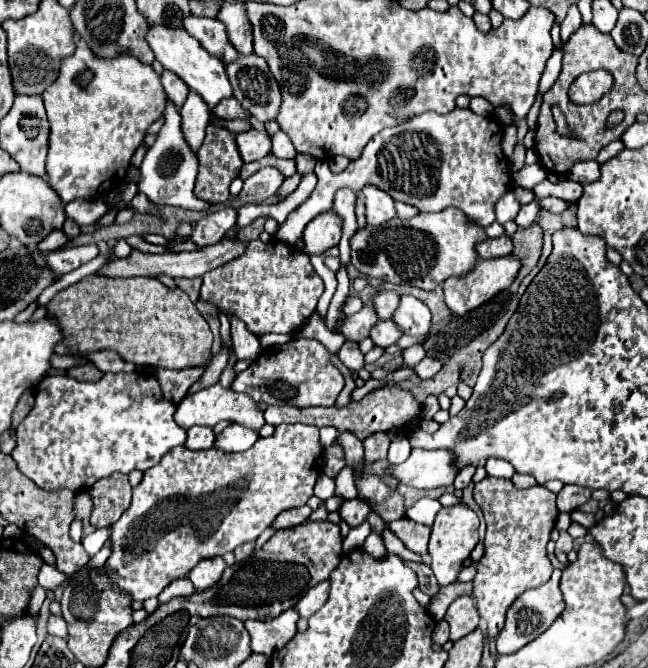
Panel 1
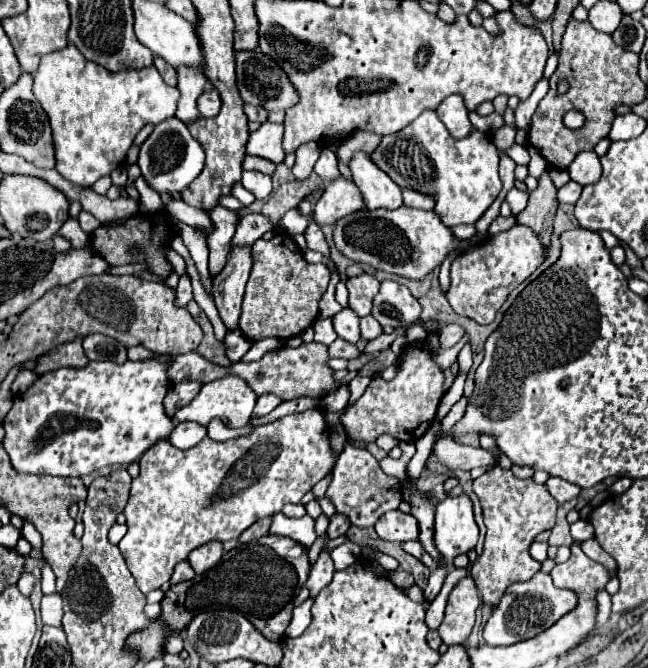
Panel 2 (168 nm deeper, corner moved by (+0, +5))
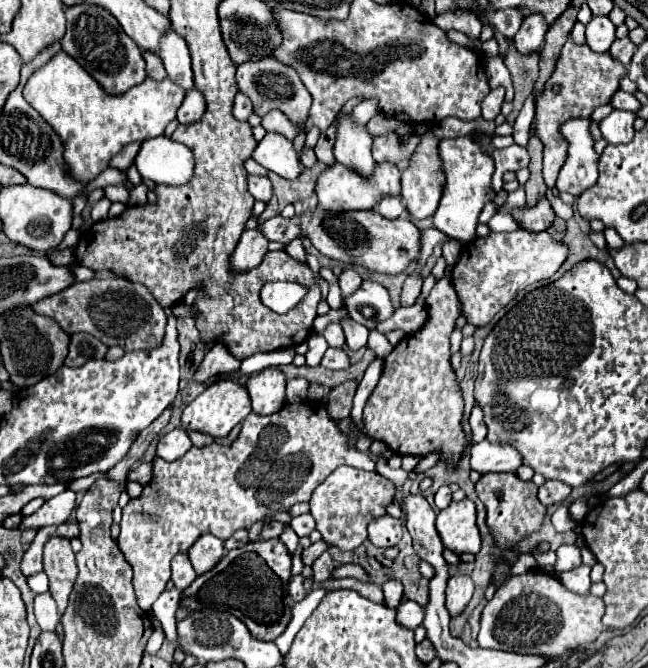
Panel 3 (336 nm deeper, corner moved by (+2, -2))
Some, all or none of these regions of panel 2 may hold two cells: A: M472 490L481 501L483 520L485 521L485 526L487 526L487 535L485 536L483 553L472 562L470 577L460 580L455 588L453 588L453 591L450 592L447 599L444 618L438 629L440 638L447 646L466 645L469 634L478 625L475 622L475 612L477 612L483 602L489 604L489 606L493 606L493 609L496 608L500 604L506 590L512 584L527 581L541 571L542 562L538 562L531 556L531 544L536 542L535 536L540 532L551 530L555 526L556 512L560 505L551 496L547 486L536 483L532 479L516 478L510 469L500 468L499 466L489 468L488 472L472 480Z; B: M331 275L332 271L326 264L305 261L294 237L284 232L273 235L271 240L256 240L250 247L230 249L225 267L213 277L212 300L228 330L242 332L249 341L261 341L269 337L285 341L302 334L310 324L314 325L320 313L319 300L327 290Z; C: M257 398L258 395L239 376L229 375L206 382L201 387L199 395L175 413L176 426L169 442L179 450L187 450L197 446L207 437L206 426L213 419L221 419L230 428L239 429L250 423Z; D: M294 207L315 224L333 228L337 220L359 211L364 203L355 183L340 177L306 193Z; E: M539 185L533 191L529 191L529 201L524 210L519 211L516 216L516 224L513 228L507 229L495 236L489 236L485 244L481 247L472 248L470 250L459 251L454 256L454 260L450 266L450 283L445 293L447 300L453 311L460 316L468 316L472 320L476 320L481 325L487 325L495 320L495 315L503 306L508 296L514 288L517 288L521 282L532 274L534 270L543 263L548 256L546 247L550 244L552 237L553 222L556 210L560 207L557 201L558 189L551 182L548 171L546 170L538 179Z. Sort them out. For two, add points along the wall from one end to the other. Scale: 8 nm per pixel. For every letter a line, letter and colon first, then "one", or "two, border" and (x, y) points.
A: two, border (470, 576), (476, 589), (482, 602)
B: two, border (250, 246), (251, 264), (241, 300), (238, 320), (240, 330)
C: two, border (176, 423), (189, 420), (205, 426)
D: two, border (323, 188), (312, 205), (310, 217)
E: two, border (516, 224), (526, 225), (545, 247)

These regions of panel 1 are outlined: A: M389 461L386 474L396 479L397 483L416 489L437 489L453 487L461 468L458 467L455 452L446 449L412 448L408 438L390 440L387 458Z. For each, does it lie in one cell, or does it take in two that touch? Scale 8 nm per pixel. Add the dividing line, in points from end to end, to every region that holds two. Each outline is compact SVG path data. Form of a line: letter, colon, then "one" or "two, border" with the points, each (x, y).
A: two, border (412, 448), (409, 451), (408, 457), (402, 462), (399, 464), (389, 464)

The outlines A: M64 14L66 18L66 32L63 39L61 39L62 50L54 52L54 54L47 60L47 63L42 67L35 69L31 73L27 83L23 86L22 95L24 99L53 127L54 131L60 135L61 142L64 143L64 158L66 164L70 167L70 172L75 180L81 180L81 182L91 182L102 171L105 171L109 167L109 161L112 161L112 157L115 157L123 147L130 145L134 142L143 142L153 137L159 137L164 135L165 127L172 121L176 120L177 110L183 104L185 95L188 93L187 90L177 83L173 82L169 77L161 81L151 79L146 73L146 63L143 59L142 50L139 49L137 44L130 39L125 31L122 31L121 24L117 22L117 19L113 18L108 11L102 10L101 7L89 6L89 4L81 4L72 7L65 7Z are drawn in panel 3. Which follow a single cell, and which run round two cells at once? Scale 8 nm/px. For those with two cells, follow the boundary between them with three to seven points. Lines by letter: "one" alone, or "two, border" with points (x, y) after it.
A: two, border (62, 50), (108, 94), (120, 94), (128, 91), (148, 76)

